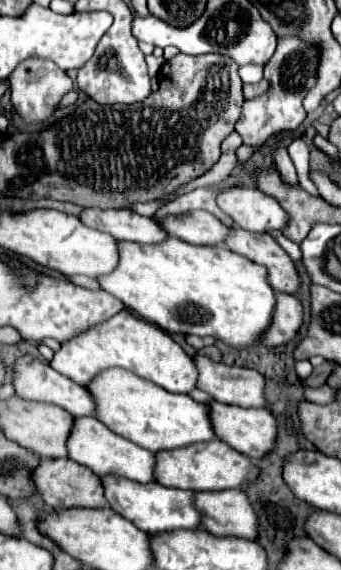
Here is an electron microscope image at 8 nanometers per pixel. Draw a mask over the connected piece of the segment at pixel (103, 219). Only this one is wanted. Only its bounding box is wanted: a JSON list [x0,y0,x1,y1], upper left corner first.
[78,207,168,243]

